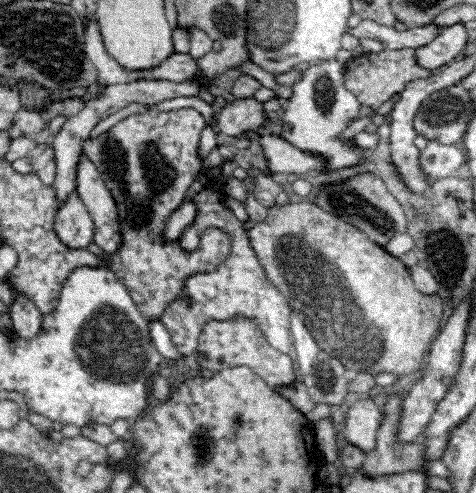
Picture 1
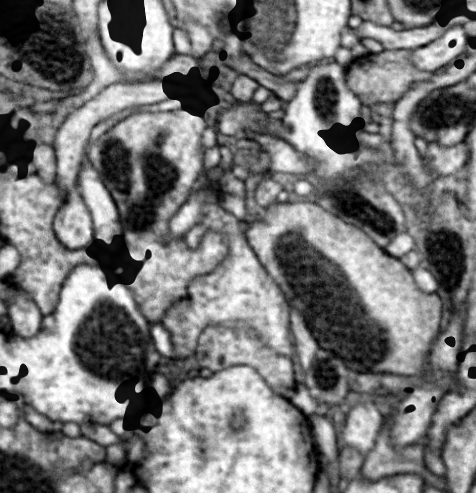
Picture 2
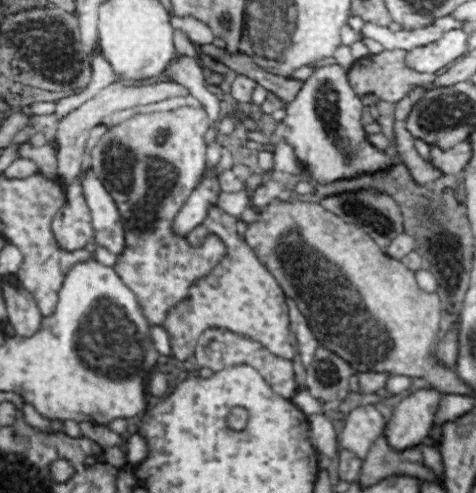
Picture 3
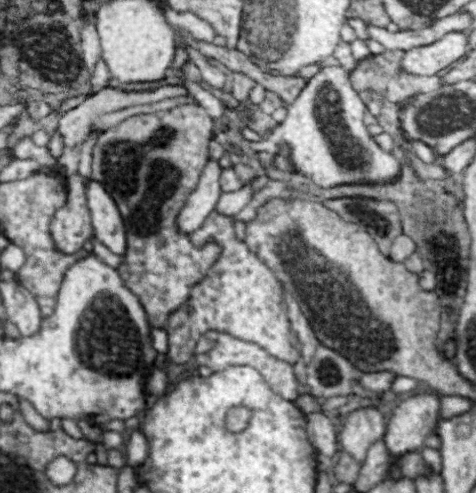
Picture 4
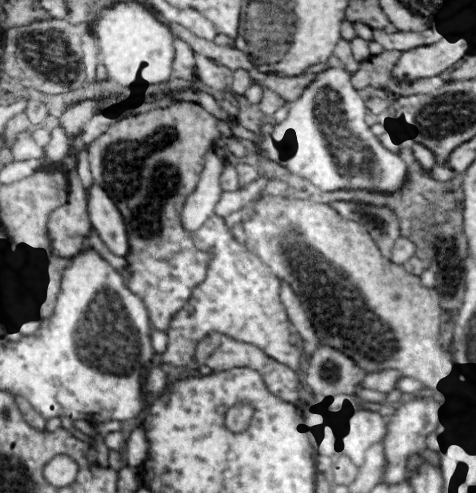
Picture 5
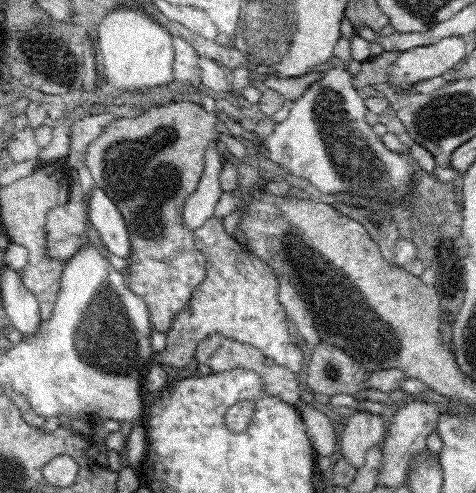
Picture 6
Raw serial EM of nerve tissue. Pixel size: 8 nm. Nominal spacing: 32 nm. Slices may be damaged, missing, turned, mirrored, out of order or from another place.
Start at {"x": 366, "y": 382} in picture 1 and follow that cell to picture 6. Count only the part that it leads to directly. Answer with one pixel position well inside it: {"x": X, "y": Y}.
{"x": 386, "y": 380}

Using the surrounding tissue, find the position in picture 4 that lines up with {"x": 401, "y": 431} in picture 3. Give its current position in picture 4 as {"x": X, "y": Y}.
{"x": 401, "y": 431}

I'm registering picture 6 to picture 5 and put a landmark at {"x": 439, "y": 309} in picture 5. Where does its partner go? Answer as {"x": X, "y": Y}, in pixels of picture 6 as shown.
{"x": 439, "y": 309}

